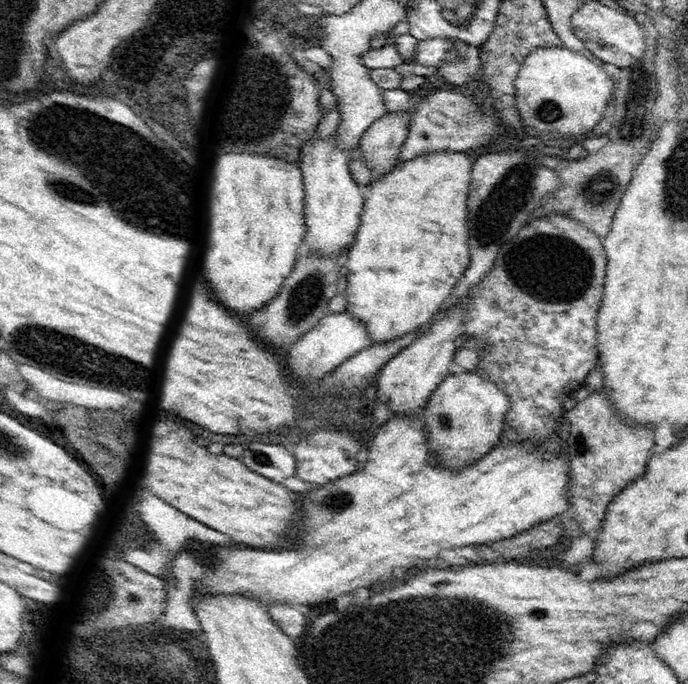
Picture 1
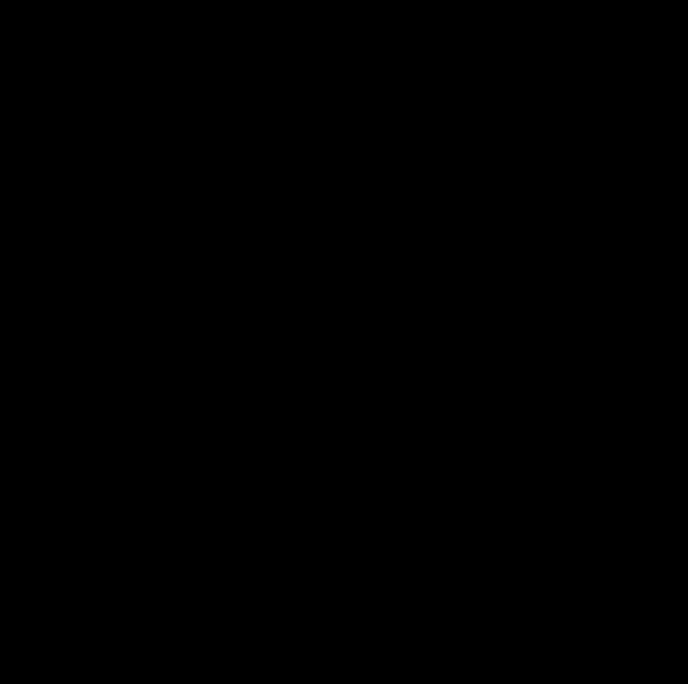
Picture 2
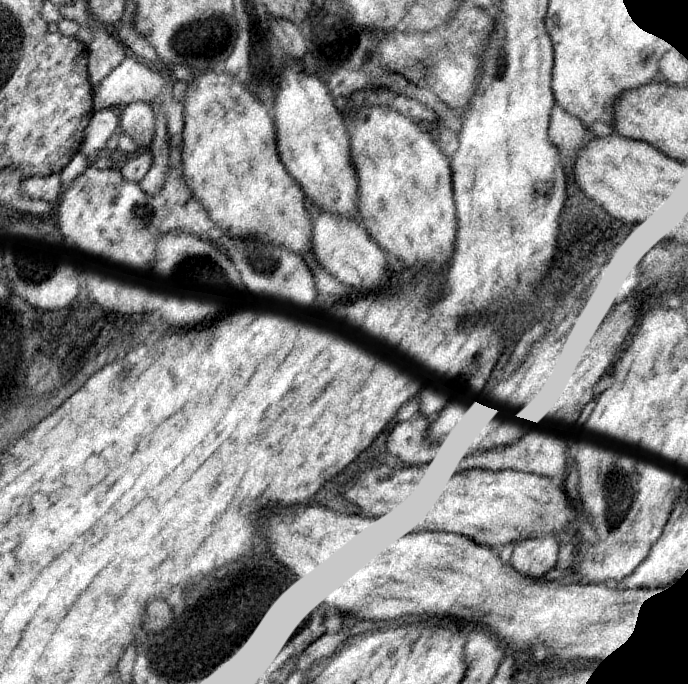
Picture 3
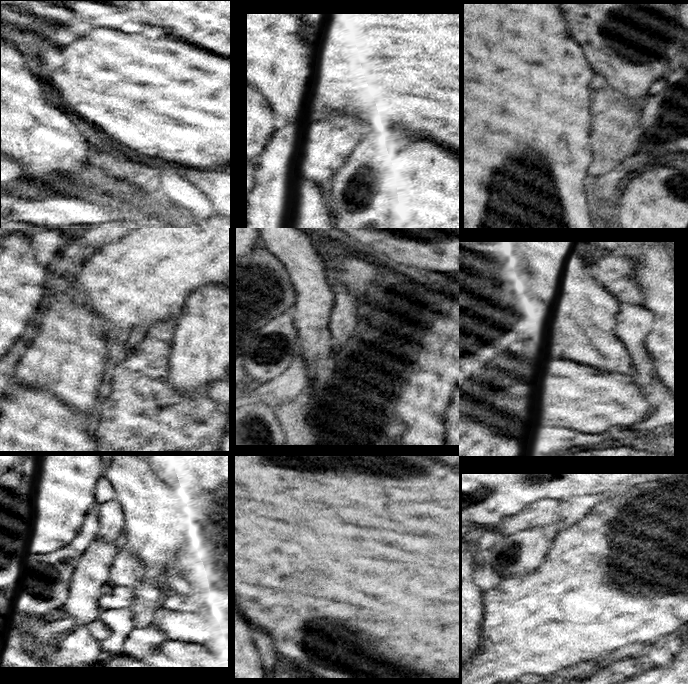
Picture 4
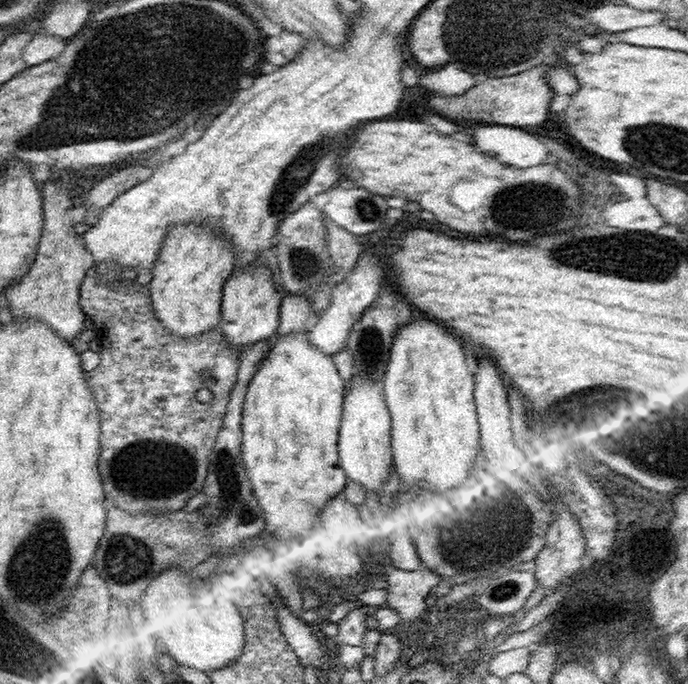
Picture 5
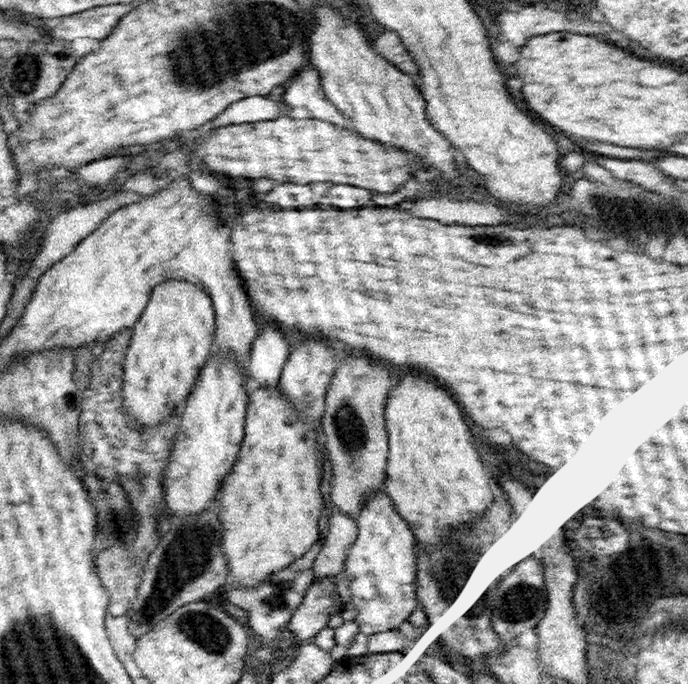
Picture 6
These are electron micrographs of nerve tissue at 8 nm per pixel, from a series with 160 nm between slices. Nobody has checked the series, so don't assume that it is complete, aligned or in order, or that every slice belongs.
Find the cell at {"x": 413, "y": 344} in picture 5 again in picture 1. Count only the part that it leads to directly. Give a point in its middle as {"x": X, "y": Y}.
{"x": 250, "y": 220}

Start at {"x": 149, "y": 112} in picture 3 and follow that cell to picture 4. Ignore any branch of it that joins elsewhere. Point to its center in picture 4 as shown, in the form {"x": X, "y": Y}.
{"x": 90, "y": 580}

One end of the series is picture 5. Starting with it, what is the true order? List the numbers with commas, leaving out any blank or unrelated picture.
5, 1, 4, 6, 3

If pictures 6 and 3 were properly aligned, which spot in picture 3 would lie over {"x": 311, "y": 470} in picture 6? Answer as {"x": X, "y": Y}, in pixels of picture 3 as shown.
{"x": 237, "y": 252}

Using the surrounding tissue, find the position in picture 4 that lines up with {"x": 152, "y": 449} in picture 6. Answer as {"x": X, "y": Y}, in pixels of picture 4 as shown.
{"x": 640, "y": 16}

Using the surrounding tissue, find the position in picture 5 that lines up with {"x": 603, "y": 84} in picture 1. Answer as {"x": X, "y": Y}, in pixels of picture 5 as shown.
{"x": 167, "y": 658}

